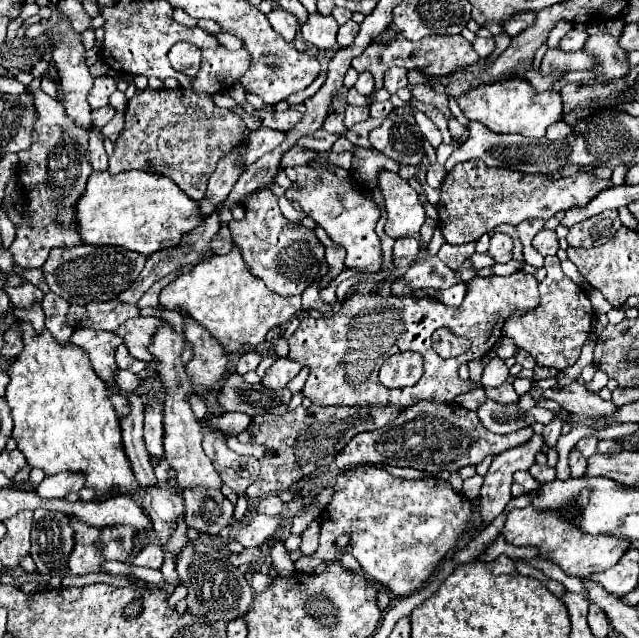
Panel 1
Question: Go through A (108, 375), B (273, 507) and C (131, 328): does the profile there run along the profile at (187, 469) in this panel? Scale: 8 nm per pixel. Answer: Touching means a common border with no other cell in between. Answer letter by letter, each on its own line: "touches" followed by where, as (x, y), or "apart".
A: apart
B: apart
C: touches (150, 341)

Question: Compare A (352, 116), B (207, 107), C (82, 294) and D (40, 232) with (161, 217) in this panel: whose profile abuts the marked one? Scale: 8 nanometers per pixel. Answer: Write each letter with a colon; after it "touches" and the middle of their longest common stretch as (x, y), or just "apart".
A: apart
B: touches (158, 174)
C: touches (118, 246)
D: touches (75, 209)

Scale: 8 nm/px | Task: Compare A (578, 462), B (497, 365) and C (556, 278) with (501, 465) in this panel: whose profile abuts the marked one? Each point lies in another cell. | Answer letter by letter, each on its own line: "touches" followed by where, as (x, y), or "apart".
A: apart
B: apart
C: apart

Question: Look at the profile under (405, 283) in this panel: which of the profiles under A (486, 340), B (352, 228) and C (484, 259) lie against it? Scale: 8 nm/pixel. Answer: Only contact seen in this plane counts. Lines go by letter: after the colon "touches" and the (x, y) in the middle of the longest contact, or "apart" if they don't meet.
A: touches (402, 295)
B: apart
C: touches (473, 265)

